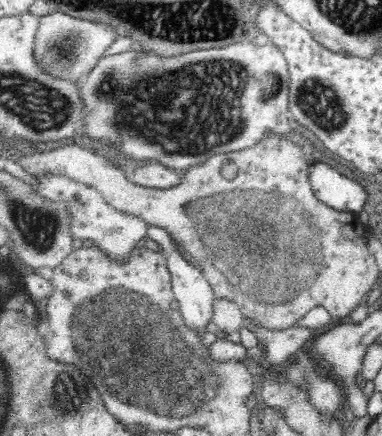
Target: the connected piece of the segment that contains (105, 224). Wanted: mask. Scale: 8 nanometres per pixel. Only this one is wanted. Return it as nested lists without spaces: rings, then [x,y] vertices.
[[[43,174],[39,177],[31,176],[28,179],[33,186],[42,190],[44,196],[58,202],[69,202],[72,205],[74,239],[97,246],[102,252],[108,252],[116,260],[125,260],[137,242],[147,235],[148,225],[141,218],[117,213],[92,187],[73,182],[67,176],[53,176],[52,174]]]

